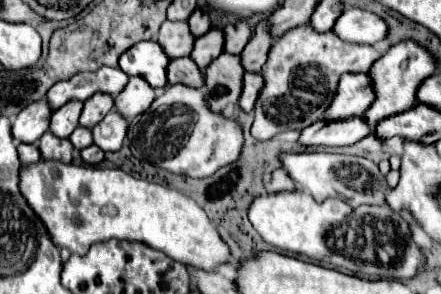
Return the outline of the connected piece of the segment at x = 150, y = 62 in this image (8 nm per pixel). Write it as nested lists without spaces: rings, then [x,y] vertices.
[[[138,42],[136,46],[128,48],[120,56],[120,70],[126,76],[140,76],[144,78],[152,88],[166,86],[166,66],[168,58],[162,52],[158,42]]]

